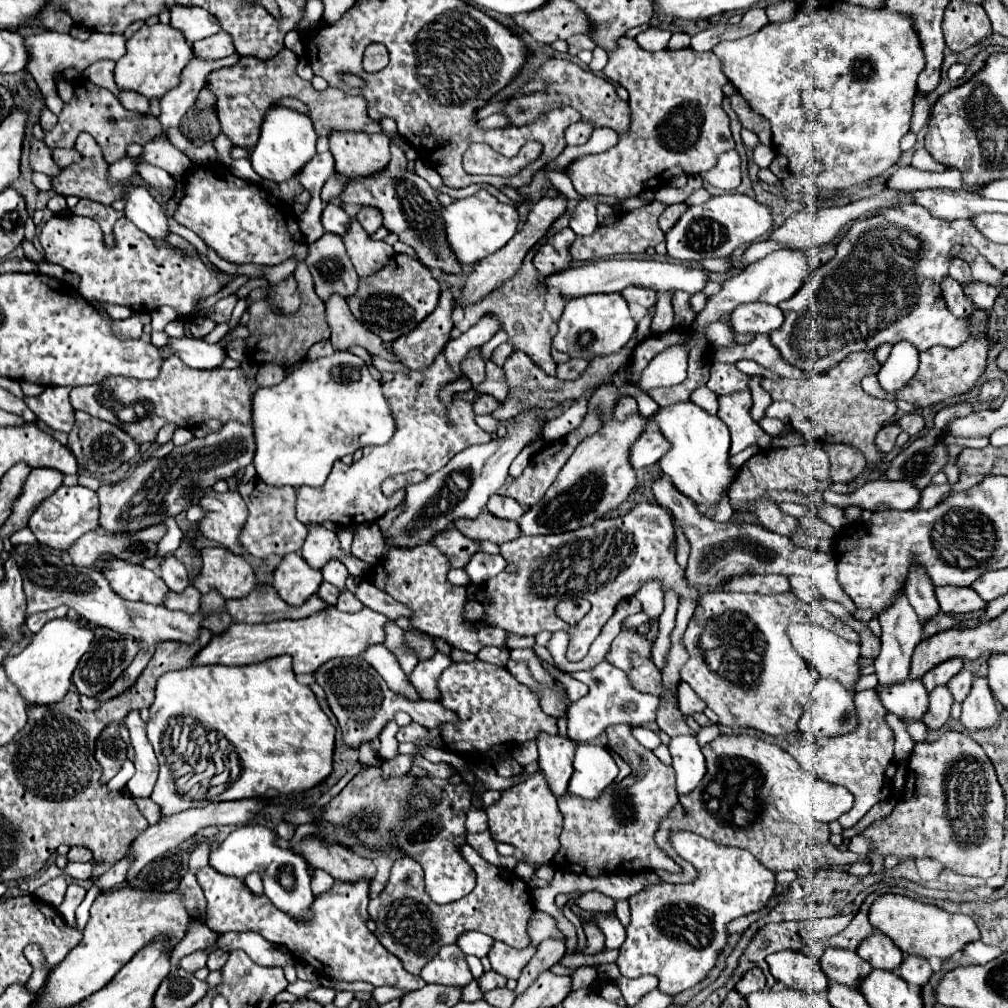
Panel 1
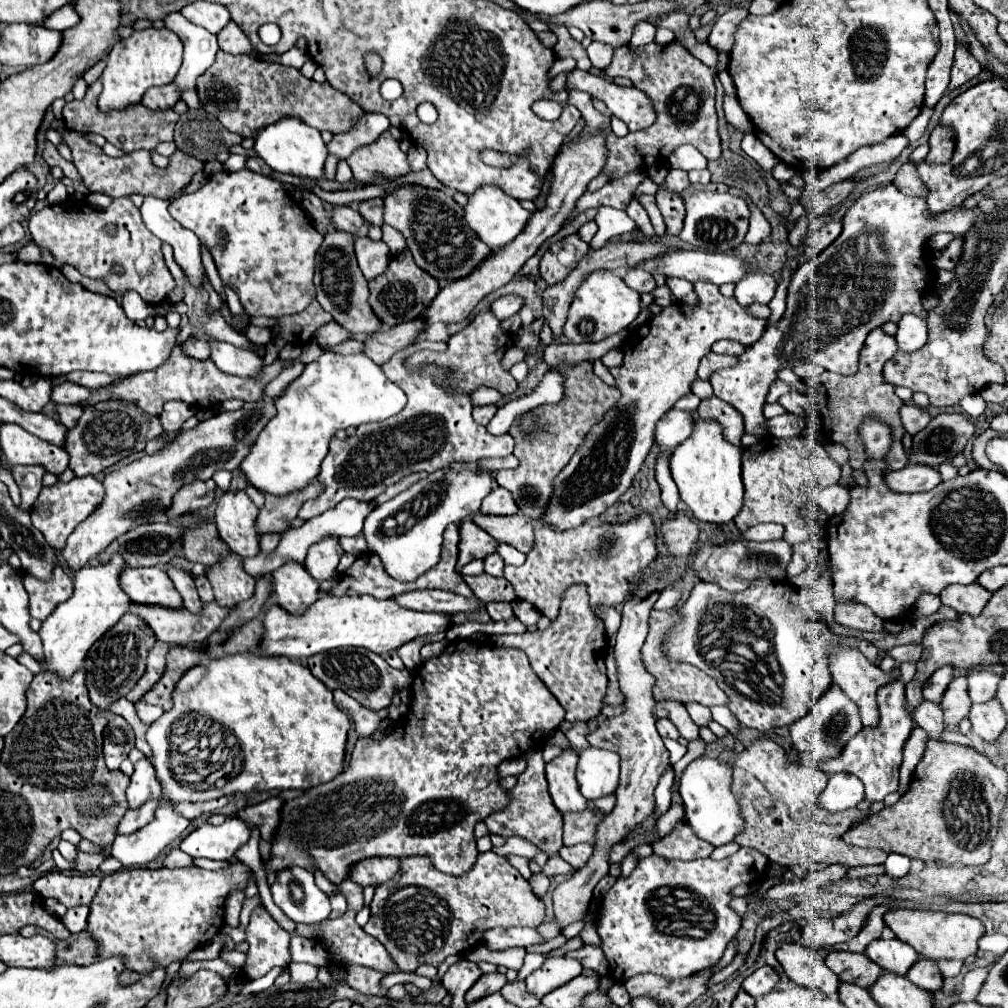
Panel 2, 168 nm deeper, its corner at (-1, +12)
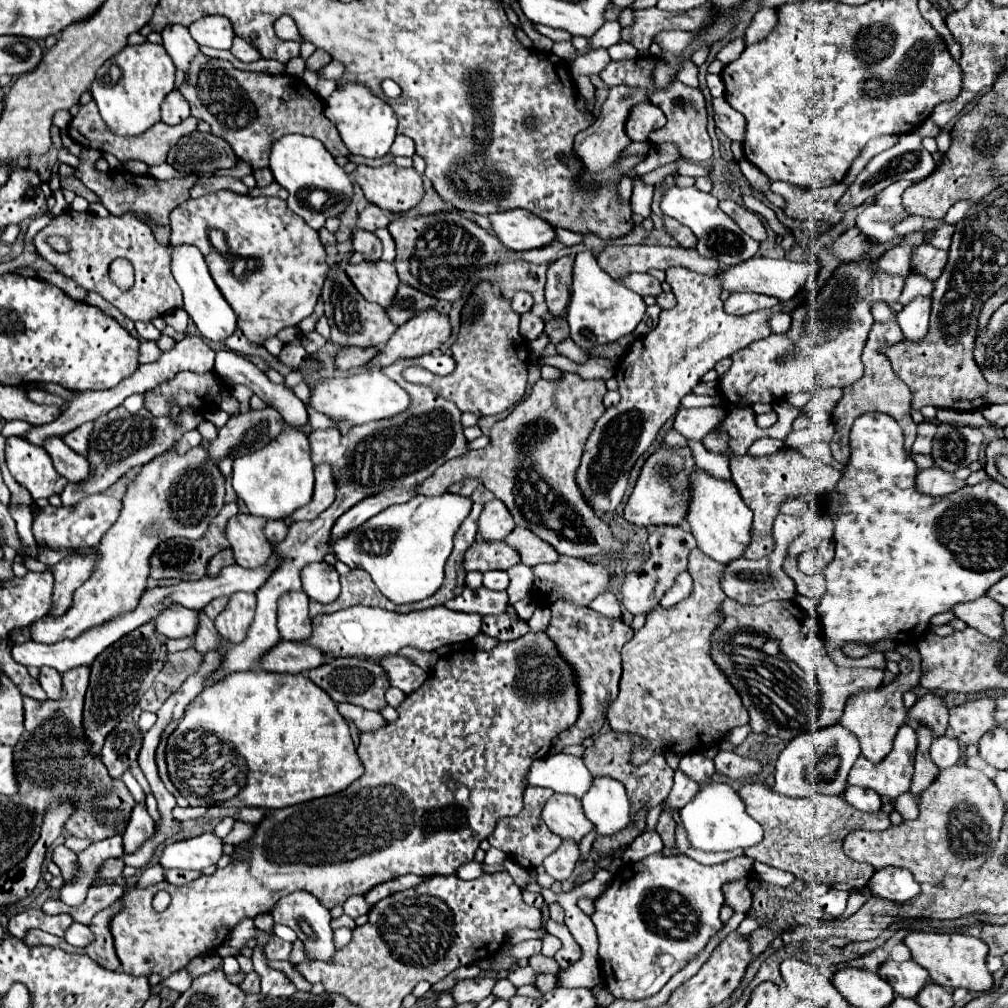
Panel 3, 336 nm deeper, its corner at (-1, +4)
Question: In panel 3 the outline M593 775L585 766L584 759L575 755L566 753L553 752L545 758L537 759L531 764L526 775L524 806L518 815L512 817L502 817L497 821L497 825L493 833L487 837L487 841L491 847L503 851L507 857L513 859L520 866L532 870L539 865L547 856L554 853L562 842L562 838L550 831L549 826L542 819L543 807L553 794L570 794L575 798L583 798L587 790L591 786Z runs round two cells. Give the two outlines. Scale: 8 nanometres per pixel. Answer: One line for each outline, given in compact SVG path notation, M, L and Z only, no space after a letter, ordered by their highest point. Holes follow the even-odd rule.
M553 752L531 764L524 780L525 786L541 786L554 794L570 794L583 798L591 786L593 775L584 759L575 755Z
M526 786L523 810L518 815L502 817L497 821L495 830L487 837L491 847L503 851L507 857L510 857L520 866L522 865L529 870L543 864L544 859L551 855L551 853L554 853L562 842L562 838L559 838L555 832L550 831L549 826L542 819L543 807L553 794L553 790L548 790L548 788Z

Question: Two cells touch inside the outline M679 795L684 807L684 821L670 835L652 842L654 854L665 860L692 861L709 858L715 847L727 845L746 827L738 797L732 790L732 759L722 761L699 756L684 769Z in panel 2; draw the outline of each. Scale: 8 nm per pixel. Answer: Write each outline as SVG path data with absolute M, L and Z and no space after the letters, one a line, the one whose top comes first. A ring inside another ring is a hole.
M699 756L684 769L679 795L684 807L684 818L696 838L713 848L727 845L736 839L746 827L738 797L732 790L732 759L722 761L708 756Z
M686 820L677 824L670 835L652 842L654 854L665 860L692 861L709 858L714 848L707 842L696 838L688 828Z

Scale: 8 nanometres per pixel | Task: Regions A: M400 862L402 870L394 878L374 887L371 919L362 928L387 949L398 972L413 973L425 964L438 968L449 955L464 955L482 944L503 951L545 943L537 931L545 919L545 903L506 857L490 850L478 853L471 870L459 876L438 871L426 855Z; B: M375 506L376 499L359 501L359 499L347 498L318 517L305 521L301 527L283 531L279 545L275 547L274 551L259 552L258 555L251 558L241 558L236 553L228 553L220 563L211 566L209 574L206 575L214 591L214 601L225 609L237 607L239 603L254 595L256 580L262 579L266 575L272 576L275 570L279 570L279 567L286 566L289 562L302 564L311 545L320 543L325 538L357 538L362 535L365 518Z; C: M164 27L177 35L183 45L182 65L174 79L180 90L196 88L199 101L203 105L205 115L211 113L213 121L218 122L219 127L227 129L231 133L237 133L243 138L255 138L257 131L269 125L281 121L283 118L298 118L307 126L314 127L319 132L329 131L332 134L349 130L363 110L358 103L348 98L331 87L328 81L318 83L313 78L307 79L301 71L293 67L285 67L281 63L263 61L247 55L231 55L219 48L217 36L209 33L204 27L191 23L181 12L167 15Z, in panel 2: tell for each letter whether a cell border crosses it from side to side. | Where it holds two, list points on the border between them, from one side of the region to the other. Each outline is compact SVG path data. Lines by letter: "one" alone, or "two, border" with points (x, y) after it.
A: two, border (536, 928), (516, 925), (506, 928), (493, 927), (482, 935), (484, 943)
B: two, border (242, 558), (240, 565), (255, 580)
C: two, border (219, 48), (214, 55), (212, 63), (195, 80), (196, 87)

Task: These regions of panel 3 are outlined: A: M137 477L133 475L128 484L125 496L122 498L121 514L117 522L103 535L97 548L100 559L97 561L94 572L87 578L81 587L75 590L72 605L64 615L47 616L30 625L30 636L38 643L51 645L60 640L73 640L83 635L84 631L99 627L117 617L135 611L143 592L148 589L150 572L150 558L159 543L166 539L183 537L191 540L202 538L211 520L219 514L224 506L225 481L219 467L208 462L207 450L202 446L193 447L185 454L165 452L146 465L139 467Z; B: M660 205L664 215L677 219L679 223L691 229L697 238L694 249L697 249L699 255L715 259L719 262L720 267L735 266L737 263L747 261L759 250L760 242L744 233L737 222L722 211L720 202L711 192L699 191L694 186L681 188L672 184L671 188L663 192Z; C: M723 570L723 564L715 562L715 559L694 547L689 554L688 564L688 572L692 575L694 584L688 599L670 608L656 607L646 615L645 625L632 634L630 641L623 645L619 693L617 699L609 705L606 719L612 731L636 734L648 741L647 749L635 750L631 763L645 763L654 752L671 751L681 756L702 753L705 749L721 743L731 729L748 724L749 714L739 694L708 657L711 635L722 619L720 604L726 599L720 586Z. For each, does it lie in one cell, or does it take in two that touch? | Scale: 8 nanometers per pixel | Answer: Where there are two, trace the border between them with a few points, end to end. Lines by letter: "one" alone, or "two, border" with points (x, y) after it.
A: one
B: one
C: one

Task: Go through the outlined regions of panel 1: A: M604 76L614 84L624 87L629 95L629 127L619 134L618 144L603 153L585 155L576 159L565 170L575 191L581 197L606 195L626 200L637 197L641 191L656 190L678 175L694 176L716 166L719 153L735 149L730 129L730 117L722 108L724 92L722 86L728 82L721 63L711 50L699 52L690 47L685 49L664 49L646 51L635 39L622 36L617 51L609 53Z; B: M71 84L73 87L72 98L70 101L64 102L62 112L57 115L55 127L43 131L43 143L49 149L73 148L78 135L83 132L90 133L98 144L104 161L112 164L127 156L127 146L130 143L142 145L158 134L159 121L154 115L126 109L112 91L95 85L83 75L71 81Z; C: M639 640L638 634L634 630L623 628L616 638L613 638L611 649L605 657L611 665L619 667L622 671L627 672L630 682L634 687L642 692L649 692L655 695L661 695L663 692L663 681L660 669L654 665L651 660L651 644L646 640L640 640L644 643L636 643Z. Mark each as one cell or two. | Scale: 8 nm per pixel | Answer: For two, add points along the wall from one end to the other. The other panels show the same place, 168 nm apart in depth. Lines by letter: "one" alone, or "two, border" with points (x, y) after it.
A: one
B: one
C: two, border (650, 658), (635, 656), (632, 659), (632, 668), (627, 672)

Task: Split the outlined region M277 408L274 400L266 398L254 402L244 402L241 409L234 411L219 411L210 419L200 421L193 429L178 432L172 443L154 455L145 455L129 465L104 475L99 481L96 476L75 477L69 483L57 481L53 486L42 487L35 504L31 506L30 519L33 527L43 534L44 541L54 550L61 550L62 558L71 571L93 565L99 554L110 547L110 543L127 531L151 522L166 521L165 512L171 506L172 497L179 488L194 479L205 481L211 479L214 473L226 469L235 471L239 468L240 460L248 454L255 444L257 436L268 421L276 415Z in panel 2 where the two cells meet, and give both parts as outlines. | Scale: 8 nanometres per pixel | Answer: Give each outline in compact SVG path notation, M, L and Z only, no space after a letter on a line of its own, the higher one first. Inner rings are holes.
M269 398L244 402L241 409L234 411L217 410L210 419L200 421L193 429L178 432L175 440L163 450L154 455L145 455L104 475L103 502L75 527L61 550L67 567L77 571L93 565L99 554L120 535L143 524L166 521L165 512L171 506L172 497L183 485L192 483L194 479L211 479L216 471L235 471L276 411L274 400Z
M96 476L75 477L69 483L57 481L53 486L42 487L35 504L31 506L30 519L33 527L43 534L44 541L54 550L63 550L75 527L85 521L103 502L105 487Z

